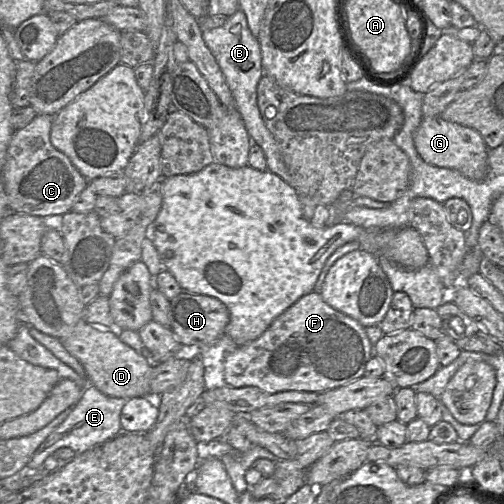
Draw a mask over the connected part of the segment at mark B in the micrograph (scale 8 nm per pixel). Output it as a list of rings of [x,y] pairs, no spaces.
[[[238,9],[227,18],[223,26],[204,30],[202,35],[233,94],[236,109],[243,119],[251,143],[256,143],[262,148],[267,161],[267,169],[289,184],[289,171],[279,146],[267,128],[257,104],[257,85],[265,72],[262,65],[262,51],[259,40],[251,33],[245,13]]]

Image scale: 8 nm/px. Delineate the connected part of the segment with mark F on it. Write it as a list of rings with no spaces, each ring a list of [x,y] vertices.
[[[319,292],[302,296],[279,315],[257,339],[236,347],[225,358],[224,379],[233,388],[257,387],[267,393],[304,391],[322,393],[364,376],[366,363],[374,354],[365,327],[329,306]]]

